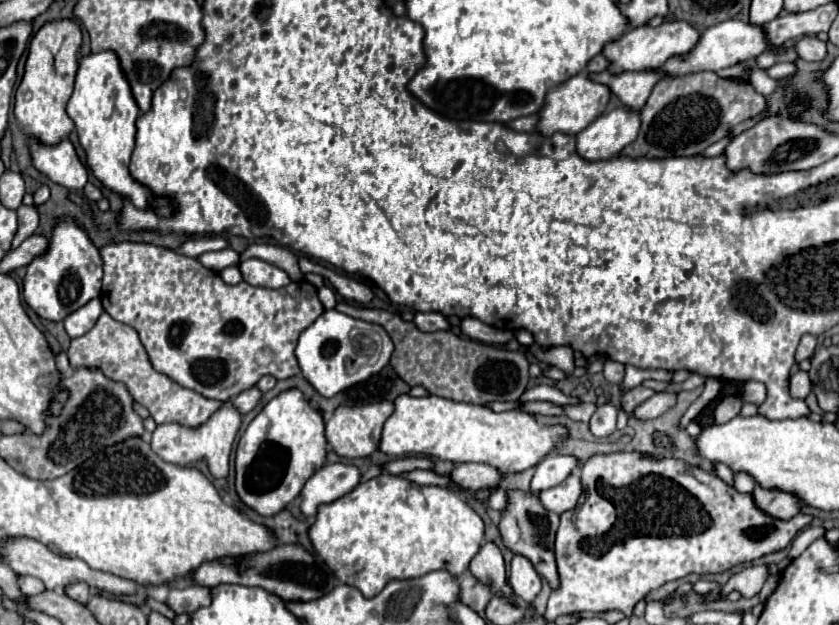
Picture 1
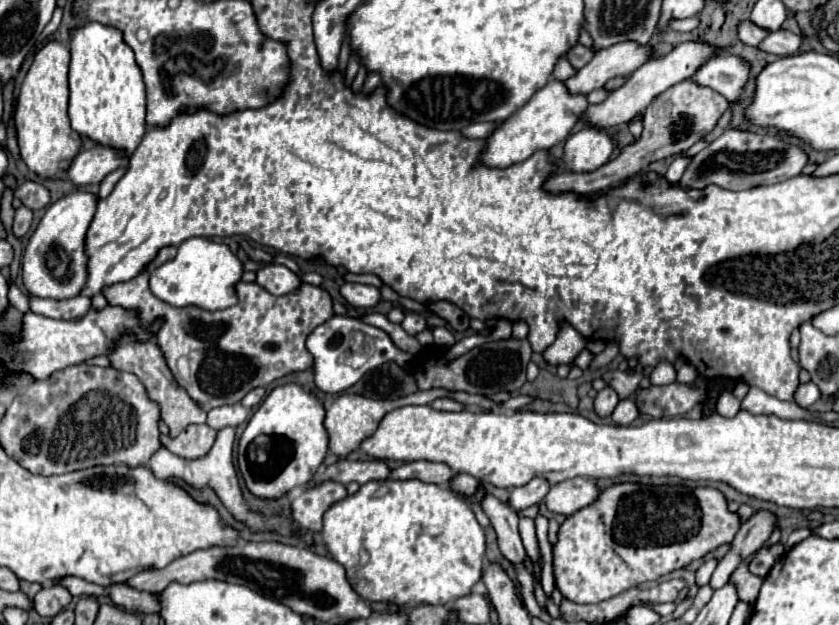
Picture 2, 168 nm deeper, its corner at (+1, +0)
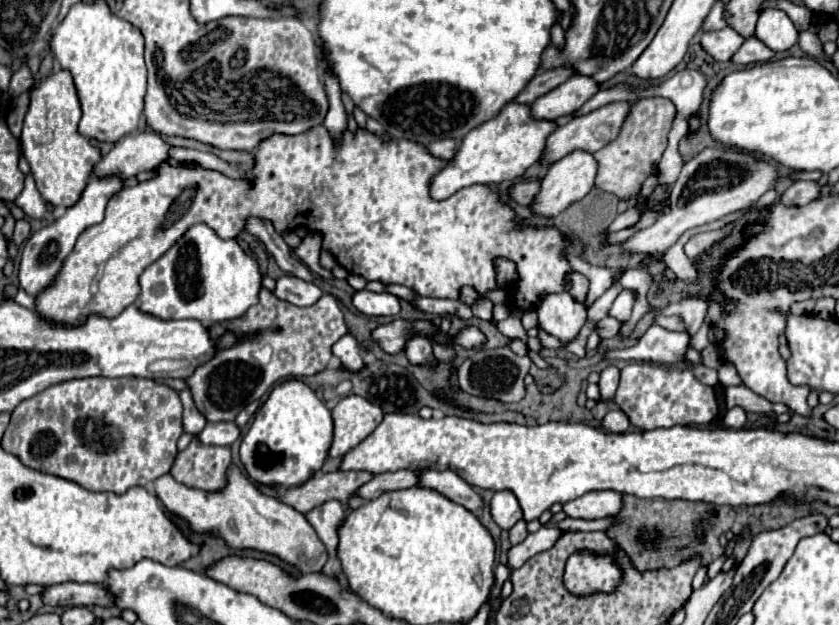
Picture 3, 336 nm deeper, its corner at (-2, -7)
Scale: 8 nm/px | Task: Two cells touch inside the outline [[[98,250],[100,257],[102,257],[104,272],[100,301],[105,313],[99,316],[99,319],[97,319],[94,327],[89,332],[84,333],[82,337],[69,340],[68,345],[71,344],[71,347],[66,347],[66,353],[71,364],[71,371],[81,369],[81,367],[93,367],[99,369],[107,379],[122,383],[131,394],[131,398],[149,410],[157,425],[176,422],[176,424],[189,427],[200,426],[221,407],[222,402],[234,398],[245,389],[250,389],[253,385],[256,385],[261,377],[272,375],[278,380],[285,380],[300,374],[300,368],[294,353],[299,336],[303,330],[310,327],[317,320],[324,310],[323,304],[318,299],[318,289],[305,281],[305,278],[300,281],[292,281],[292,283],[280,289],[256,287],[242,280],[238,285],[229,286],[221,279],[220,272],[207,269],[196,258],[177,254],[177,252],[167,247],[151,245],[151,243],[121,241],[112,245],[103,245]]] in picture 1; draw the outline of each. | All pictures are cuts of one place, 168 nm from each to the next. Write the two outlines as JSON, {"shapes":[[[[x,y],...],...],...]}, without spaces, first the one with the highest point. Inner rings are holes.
{"shapes":[[[[121,241],[120,243],[103,245],[99,248],[100,257],[102,257],[103,280],[102,291],[100,294],[100,301],[103,305],[103,310],[106,314],[111,315],[113,319],[121,321],[129,325],[139,334],[139,340],[143,344],[143,348],[147,352],[148,361],[155,371],[166,375],[172,381],[179,383],[182,387],[192,389],[196,393],[201,393],[203,397],[225,402],[234,398],[239,393],[250,389],[256,385],[257,381],[265,375],[272,375],[272,377],[280,379],[293,378],[300,374],[300,368],[295,355],[295,349],[299,336],[303,330],[310,327],[310,325],[317,320],[323,313],[324,307],[318,299],[318,289],[311,283],[305,281],[305,278],[300,281],[292,281],[286,287],[280,289],[270,289],[265,287],[256,287],[249,285],[245,281],[240,281],[238,285],[229,286],[220,277],[220,272],[207,269],[201,265],[196,258],[187,257],[186,255],[177,254],[167,247],[159,245],[151,245],[151,243],[133,243],[131,241]]],[[[101,314],[89,332],[82,337],[69,340],[66,353],[71,364],[71,371],[81,367],[99,369],[107,379],[122,383],[131,398],[146,407],[157,425],[176,422],[189,427],[205,423],[222,402],[203,397],[192,389],[187,389],[169,379],[166,375],[155,371],[148,361],[147,352],[143,348],[139,334],[133,327],[113,319],[111,315]]]]}

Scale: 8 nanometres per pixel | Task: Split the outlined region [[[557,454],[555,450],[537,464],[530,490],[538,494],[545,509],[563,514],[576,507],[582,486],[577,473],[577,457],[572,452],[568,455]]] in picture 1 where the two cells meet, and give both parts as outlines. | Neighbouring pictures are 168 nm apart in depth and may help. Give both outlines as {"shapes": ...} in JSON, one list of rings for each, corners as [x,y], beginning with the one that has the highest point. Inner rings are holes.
{"shapes":[[[[558,451],[544,457],[536,468],[535,475],[531,479],[530,490],[539,494],[543,489],[556,487],[568,479],[571,474],[577,473],[578,459],[572,452],[568,455],[557,455]]],[[[574,473],[560,485],[543,489],[543,492],[539,492],[538,496],[545,509],[553,513],[563,514],[576,507],[581,493],[579,473]]]]}

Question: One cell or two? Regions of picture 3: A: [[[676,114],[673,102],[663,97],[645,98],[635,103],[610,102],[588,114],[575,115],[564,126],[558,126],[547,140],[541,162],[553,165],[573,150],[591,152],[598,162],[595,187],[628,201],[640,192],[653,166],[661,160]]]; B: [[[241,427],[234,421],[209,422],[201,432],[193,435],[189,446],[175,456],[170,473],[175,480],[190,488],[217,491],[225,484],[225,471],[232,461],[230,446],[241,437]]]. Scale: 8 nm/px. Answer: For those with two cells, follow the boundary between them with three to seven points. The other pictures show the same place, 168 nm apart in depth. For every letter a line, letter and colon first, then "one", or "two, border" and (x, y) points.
A: two, border (633, 103), (618, 134), (593, 153)
B: two, border (196, 435), (204, 443), (229, 446)

